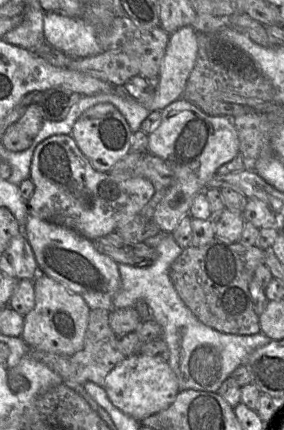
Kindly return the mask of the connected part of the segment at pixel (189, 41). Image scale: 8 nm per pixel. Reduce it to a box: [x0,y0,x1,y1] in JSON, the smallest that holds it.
[141,25,198,111]

